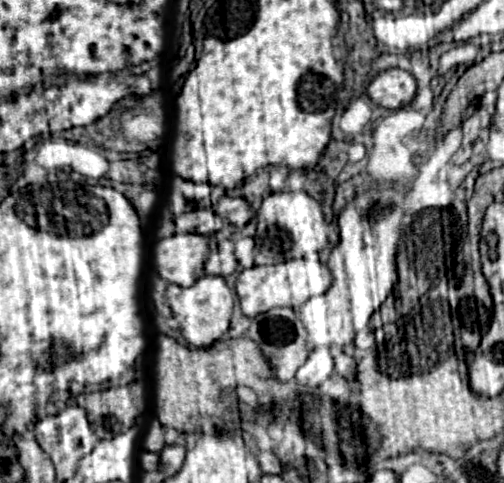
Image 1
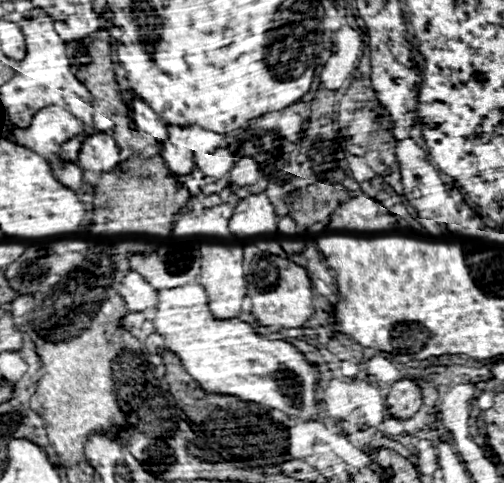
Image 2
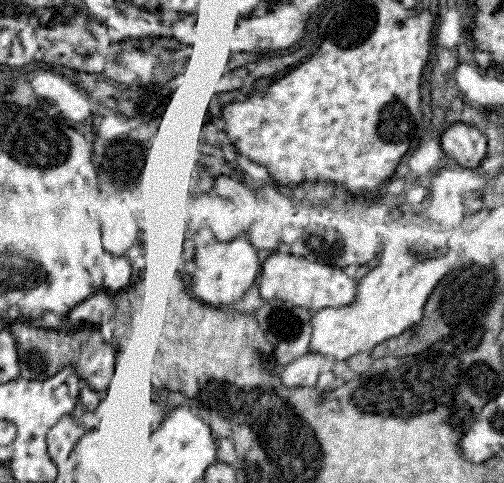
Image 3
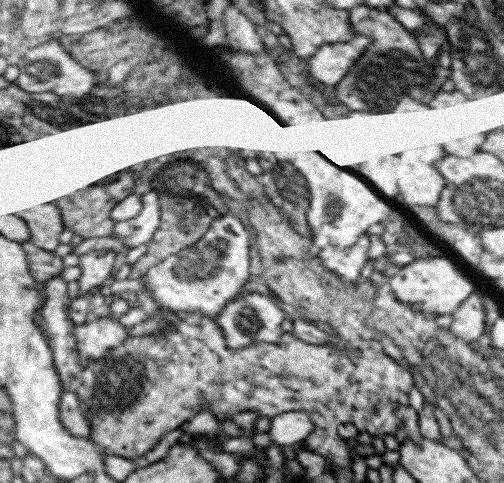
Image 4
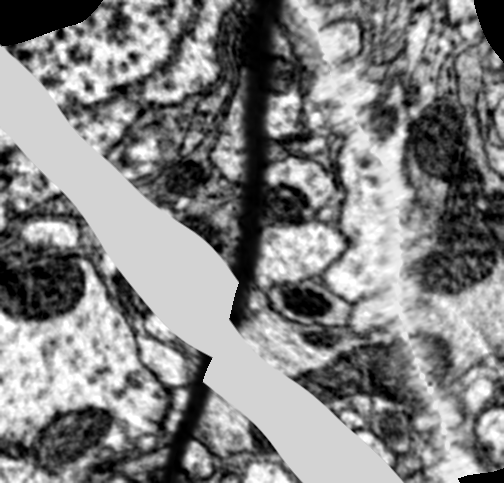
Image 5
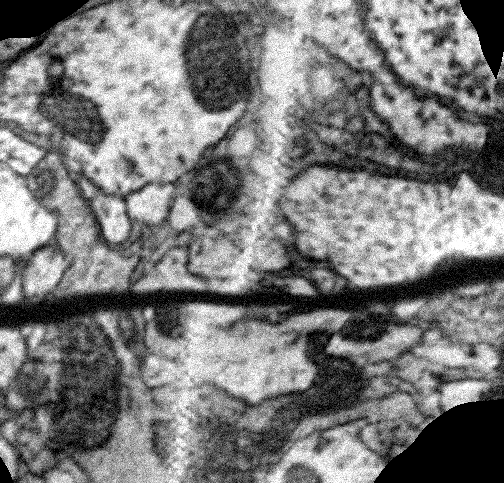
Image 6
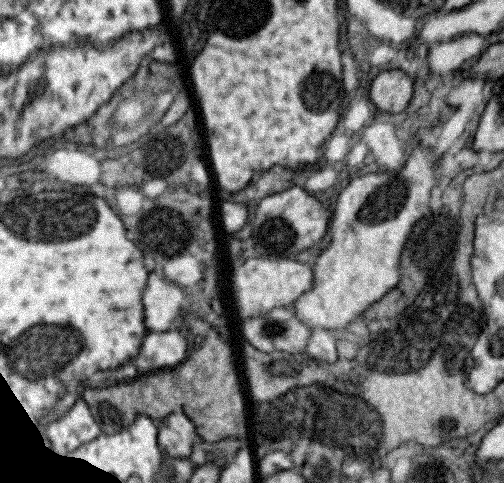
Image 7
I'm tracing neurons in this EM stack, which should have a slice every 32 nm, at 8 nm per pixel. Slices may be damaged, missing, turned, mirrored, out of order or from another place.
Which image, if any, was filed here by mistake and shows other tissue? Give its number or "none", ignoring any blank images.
4

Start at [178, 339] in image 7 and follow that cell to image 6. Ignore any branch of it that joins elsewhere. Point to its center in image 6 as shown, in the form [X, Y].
[112, 216]

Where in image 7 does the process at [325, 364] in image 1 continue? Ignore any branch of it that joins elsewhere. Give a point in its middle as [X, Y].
[322, 347]

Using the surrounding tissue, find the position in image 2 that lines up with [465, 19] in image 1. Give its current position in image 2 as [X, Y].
[459, 463]

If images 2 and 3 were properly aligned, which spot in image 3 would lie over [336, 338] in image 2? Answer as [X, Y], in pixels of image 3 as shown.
[380, 200]

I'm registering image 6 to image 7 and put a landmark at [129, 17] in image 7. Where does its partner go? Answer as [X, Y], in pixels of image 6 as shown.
[396, 44]

